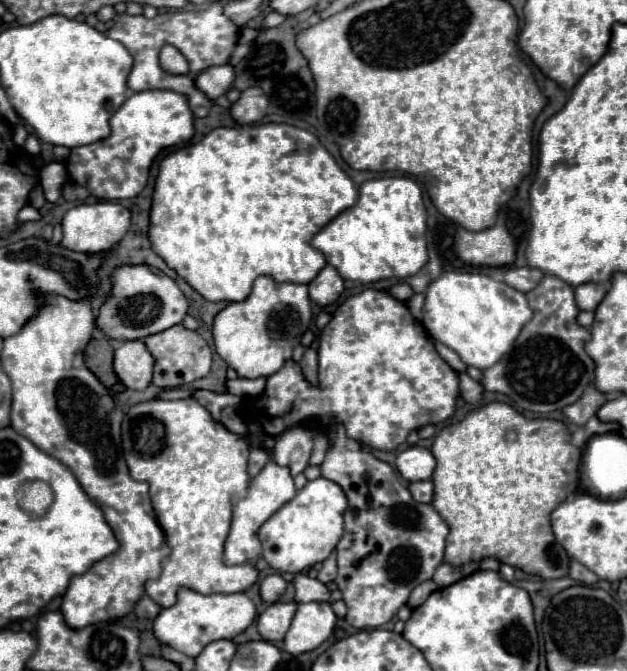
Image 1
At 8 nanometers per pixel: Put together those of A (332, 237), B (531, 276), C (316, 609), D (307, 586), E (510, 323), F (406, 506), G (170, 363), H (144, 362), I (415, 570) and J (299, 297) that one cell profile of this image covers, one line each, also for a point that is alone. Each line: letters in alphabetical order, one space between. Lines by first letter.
A
B
C
D
E
F I
G
H
J

